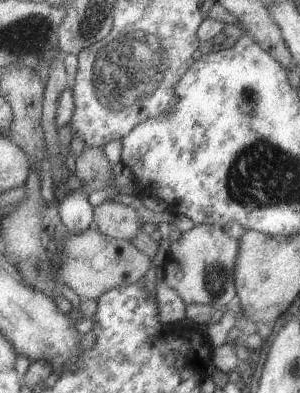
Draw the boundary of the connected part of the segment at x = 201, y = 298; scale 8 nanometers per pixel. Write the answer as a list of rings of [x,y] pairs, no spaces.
[[[194,226],[184,232],[178,242],[168,244],[166,260],[164,260],[164,280],[166,286],[176,290],[178,298],[188,304],[208,304],[218,308],[218,312],[226,310],[236,298],[234,284],[234,268],[240,250],[240,240],[230,238],[218,226]]]

